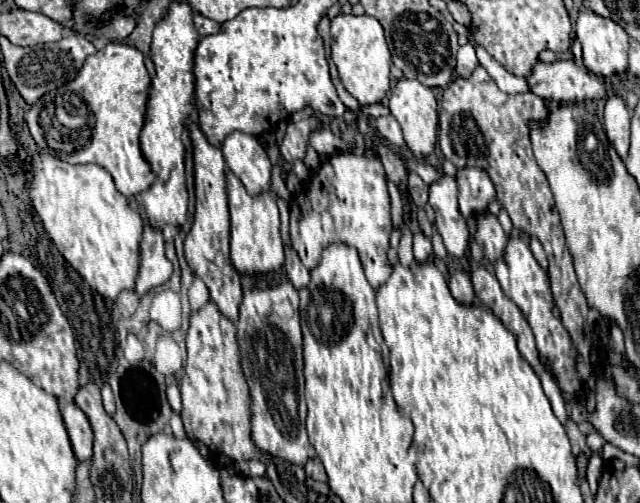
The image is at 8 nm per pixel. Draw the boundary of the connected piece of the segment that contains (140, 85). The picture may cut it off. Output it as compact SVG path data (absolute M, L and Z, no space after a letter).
M108 43L102 49L98 49L96 55L84 61L76 79L64 83L64 87L56 87L48 95L42 95L30 107L26 115L26 123L42 153L54 155L70 165L80 165L80 163L100 165L112 175L116 189L124 197L132 197L140 191L146 191L154 181L150 165L144 161L138 143L138 135L144 125L148 87L150 87L150 75L144 65L144 53L126 43Z

